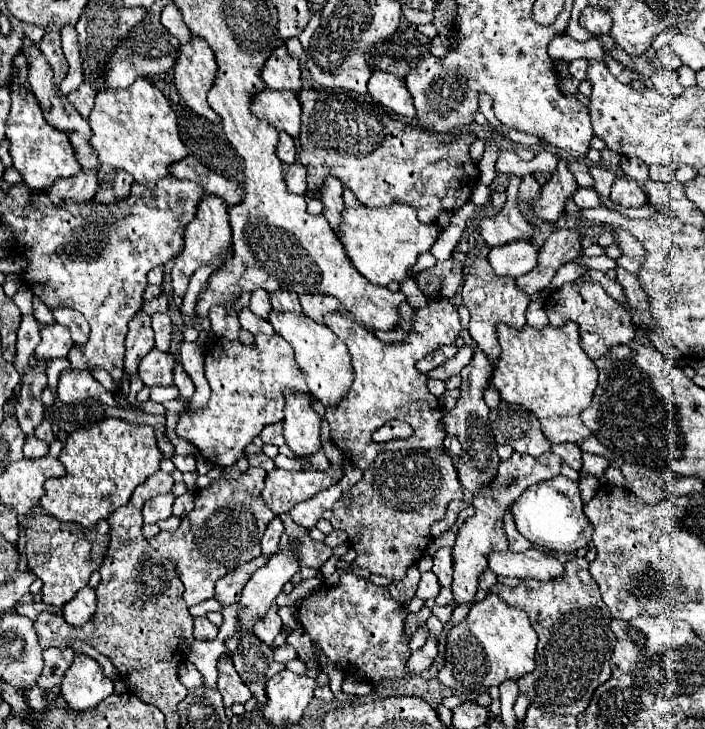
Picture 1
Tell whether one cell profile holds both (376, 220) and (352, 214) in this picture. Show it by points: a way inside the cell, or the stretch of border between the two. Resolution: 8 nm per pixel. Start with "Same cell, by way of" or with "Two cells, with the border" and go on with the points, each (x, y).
Same cell, by way of (363, 220)

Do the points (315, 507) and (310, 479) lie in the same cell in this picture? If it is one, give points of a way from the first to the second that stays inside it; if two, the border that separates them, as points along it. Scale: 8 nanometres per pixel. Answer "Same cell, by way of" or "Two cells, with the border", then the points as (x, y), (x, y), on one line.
Two cells, with the border (288, 513), (300, 502), (313, 498), (316, 494), (322, 493), (324, 490), (338, 484), (342, 479)

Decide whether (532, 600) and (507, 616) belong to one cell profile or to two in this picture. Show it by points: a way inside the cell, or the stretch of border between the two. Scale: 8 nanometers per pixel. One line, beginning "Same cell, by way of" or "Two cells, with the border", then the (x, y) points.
Two cells, with the border (492, 593), (498, 594), (508, 606), (524, 610), (538, 637), (534, 671), (531, 671), (531, 673), (526, 674), (525, 677), (517, 681)

